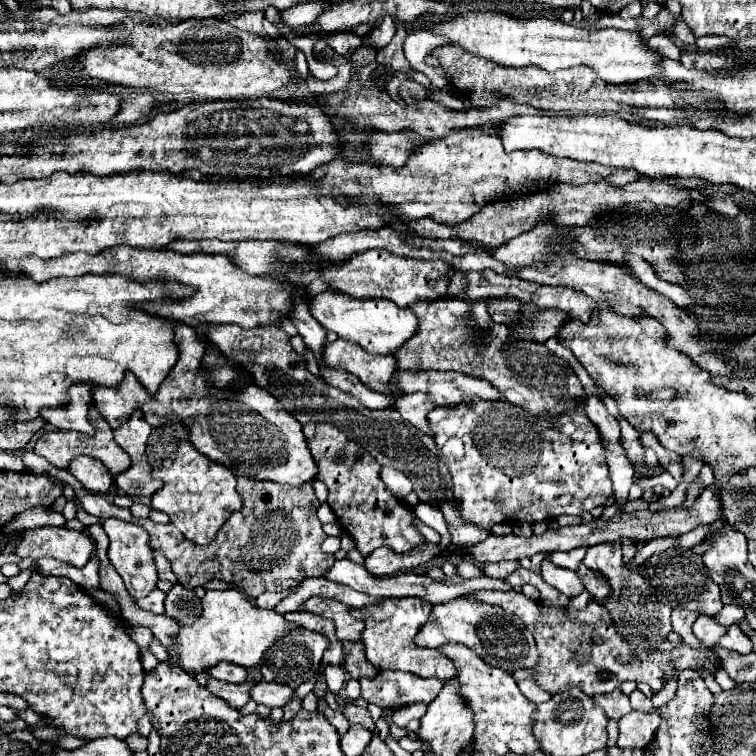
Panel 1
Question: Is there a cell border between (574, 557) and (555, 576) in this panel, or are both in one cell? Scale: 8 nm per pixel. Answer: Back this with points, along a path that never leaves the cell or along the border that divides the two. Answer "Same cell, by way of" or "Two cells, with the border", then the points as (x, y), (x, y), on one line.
Two cells, with the border (550, 556), (550, 560), (555, 565), (558, 565), (559, 567), (564, 567), (565, 569), (571, 569), (571, 571), (577, 572)

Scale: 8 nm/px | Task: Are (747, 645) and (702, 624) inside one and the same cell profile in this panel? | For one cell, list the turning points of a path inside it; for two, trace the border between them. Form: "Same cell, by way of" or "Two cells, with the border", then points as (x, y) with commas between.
Two cells, with the border (716, 646), (716, 644), (719, 642), (719, 639), (723, 637), (723, 635), (727, 632), (728, 628)

